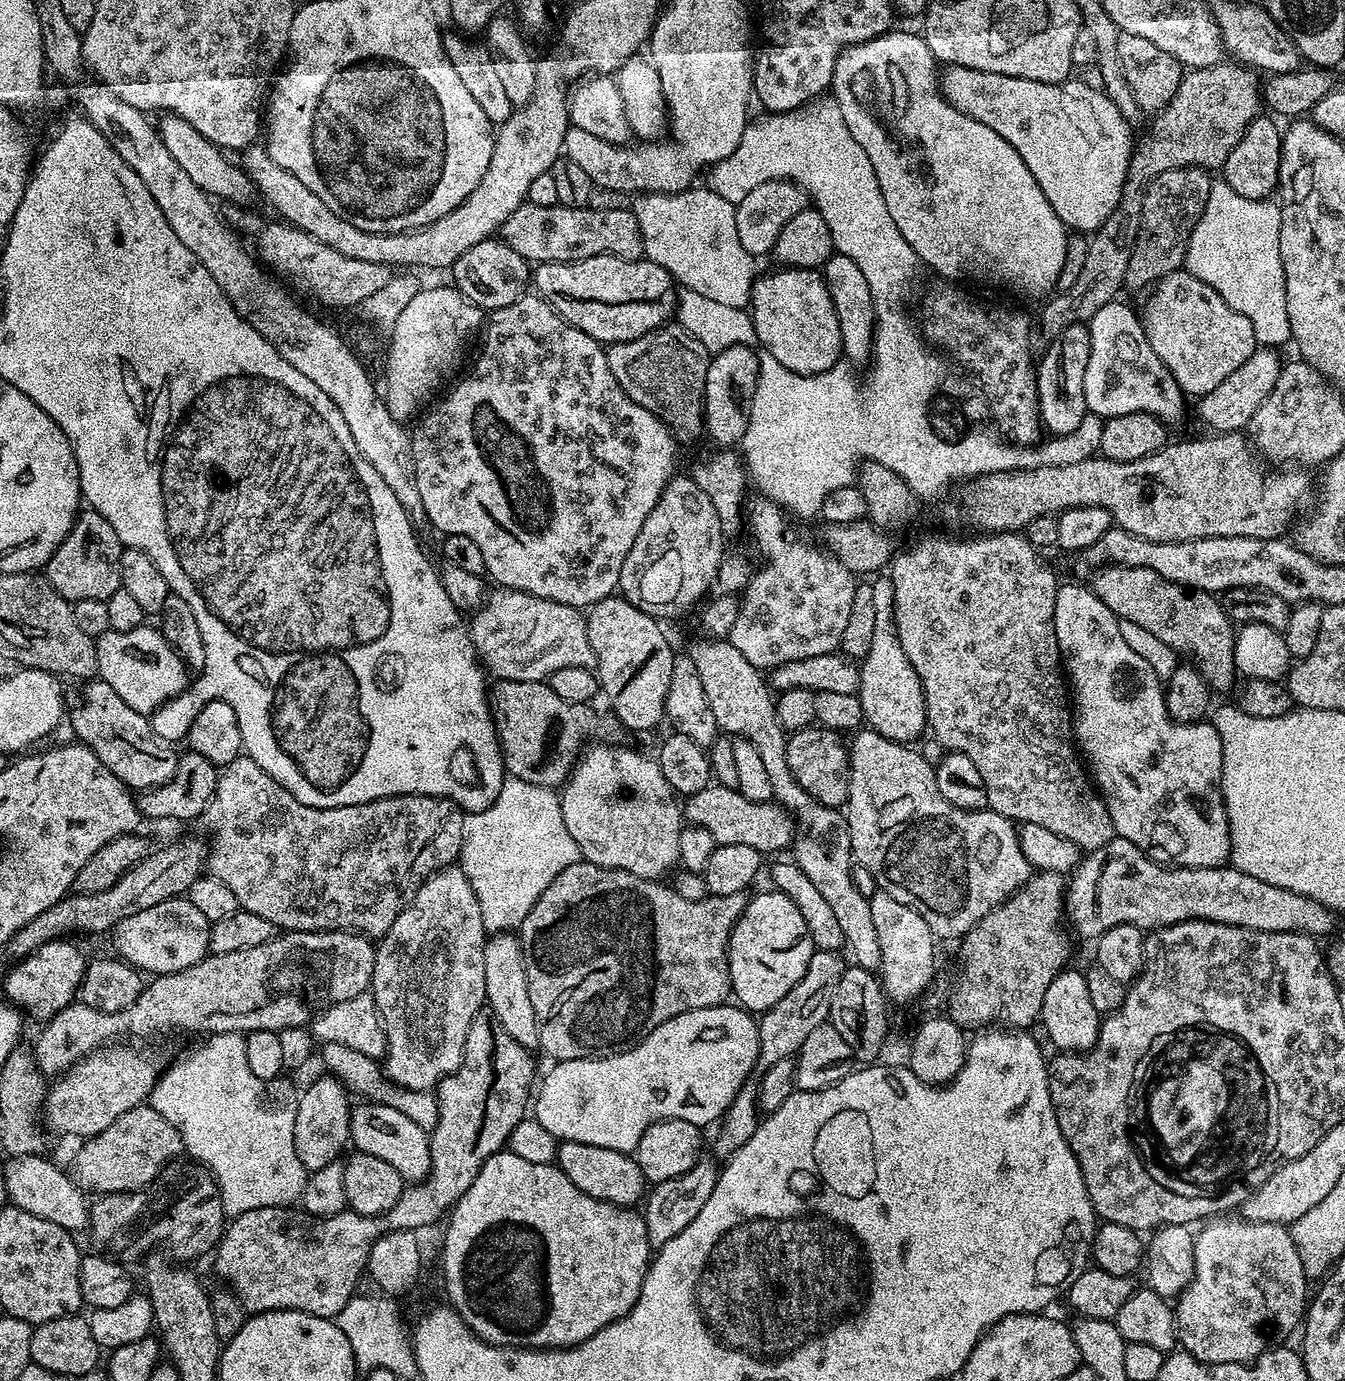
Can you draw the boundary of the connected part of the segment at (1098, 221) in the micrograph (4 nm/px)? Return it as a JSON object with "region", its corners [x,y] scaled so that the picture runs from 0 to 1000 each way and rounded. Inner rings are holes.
{"region":[[[712,46],[703,49],[698,56],[699,66],[706,75],[715,83],[736,91],[739,97],[745,97],[763,117],[763,123],[769,126],[778,146],[784,149],[784,155],[790,158],[792,165],[800,169],[816,168],[826,156],[834,143],[834,135],[839,128],[839,121],[843,106],[842,93],[834,85],[831,77],[819,66],[810,65],[802,56],[795,56],[790,61],[766,59],[766,56],[754,56],[748,54],[736,54]]]}

